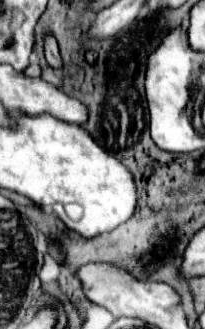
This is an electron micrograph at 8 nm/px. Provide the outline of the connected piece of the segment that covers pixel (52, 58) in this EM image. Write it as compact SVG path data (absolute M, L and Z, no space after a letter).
M50 32L44 34L44 56L46 56L46 62L52 68L56 68L56 70L62 68L62 58L58 54L58 44L56 44L56 40L54 40L54 36Z

